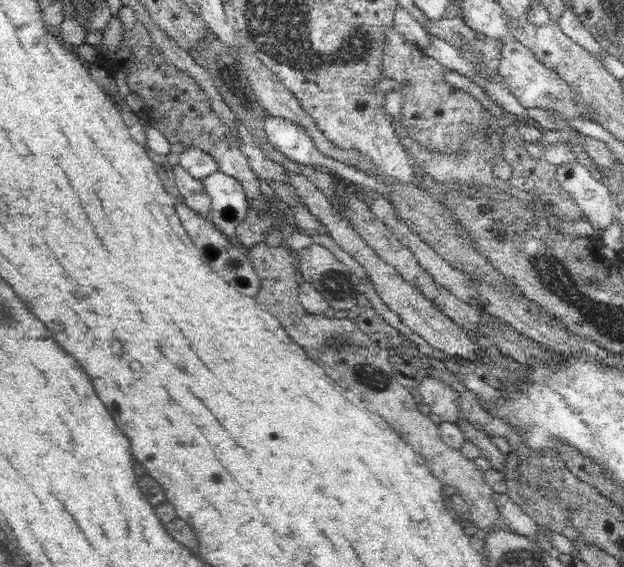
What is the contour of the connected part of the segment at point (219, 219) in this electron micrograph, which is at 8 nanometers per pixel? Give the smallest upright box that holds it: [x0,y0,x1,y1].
[201,171,249,244]

